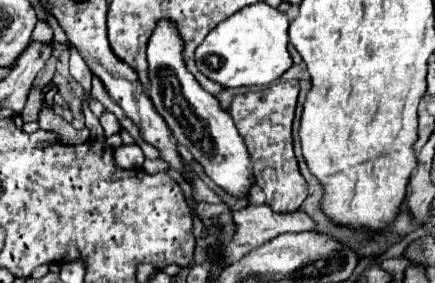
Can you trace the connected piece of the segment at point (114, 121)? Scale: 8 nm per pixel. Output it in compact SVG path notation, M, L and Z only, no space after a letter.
M104 110L104 114L100 116L100 124L102 124L102 128L104 128L104 134L106 134L106 136L118 134L118 132L122 130L122 126L120 126L118 118L116 118L112 112L108 112L108 110Z

